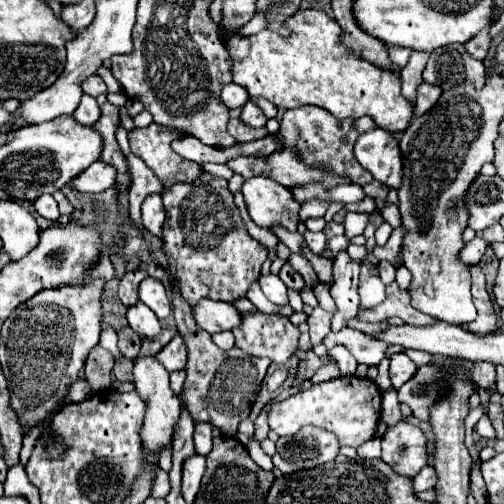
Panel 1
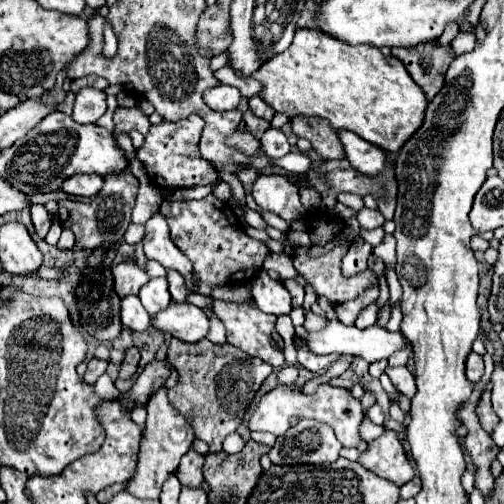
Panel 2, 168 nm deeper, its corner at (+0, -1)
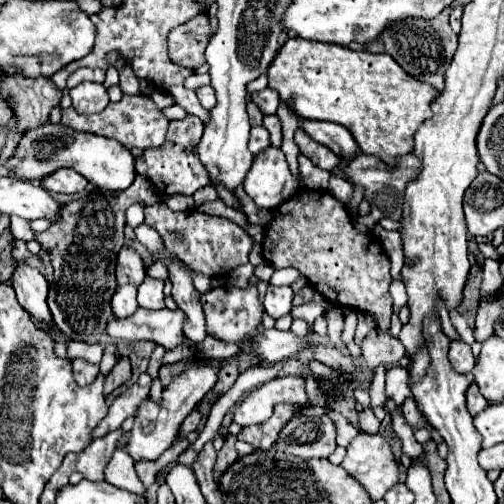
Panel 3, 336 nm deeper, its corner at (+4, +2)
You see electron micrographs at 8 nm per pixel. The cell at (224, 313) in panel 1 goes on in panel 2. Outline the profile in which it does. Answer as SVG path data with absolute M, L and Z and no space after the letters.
M171 302L169 308L151 318L151 326L163 334L171 334L177 340L199 342L209 330L209 318L193 304Z

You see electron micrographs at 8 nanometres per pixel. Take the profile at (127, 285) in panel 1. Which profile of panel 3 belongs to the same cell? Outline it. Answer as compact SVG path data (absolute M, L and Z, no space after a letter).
M123 247L119 257L117 257L117 285L141 285L141 281L145 279L145 267L141 261L141 255L129 247Z

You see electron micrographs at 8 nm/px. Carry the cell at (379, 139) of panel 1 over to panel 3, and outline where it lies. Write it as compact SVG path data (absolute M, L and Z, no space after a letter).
M303 121L301 127L307 135L317 139L319 143L327 145L333 153L339 157L349 157L359 151L359 145L355 143L353 135L347 131L347 127L339 123L323 123L323 121Z

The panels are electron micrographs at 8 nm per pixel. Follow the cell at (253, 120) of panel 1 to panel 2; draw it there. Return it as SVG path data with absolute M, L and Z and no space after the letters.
M259 94L249 100L249 108L251 108L259 118L263 118L263 120L267 120L267 122L271 122L271 118L275 116L275 110L273 110Z

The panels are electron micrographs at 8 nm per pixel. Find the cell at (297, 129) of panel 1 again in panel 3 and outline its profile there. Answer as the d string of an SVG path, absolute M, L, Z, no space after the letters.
M301 127L295 131L295 143L299 145L301 153L305 153L305 155L307 155L315 165L319 165L321 169L331 171L331 169L337 167L339 161L341 161L339 155L335 155L331 149L327 149L327 147L321 145L321 143L317 143L315 139L311 139Z

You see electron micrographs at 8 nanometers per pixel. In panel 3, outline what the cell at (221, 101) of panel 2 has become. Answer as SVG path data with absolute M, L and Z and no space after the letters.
M211 85L199 87L195 93L197 93L197 97L199 97L201 105L203 105L207 111L211 111L211 109L217 105L217 95L213 93L213 87L211 87Z

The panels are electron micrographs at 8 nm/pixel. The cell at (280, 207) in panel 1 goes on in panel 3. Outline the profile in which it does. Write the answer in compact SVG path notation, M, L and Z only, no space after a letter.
M269 147L259 153L245 177L247 195L255 201L257 207L265 209L275 209L281 201L285 201L283 189L294 187L296 191L296 180L279 147Z

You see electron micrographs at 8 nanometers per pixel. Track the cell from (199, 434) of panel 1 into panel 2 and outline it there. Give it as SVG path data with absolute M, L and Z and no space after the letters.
M189 450L181 462L179 462L179 468L175 472L175 476L179 478L181 486L187 486L187 488L197 488L203 484L203 462L205 462L205 456Z

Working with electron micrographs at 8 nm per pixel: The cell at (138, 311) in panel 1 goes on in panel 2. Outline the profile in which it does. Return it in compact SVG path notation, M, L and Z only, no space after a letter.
M129 296L121 300L121 322L123 326L135 330L135 332L143 332L149 328L149 320L151 316L147 314L147 310L143 308L143 304L139 302L137 296Z

